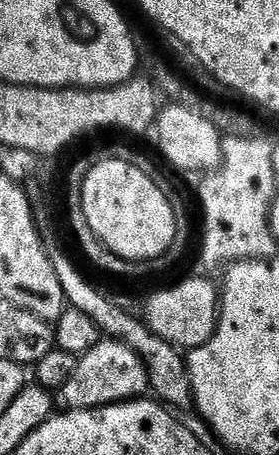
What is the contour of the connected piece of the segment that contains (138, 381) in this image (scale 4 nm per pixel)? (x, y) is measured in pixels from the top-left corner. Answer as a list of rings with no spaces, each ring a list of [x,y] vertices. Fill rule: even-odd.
[[[101,339],[97,347],[79,358],[73,375],[69,375],[65,387],[57,391],[60,410],[99,409],[103,405],[117,405],[120,401],[133,401],[148,392],[147,369],[138,355],[123,341]]]

